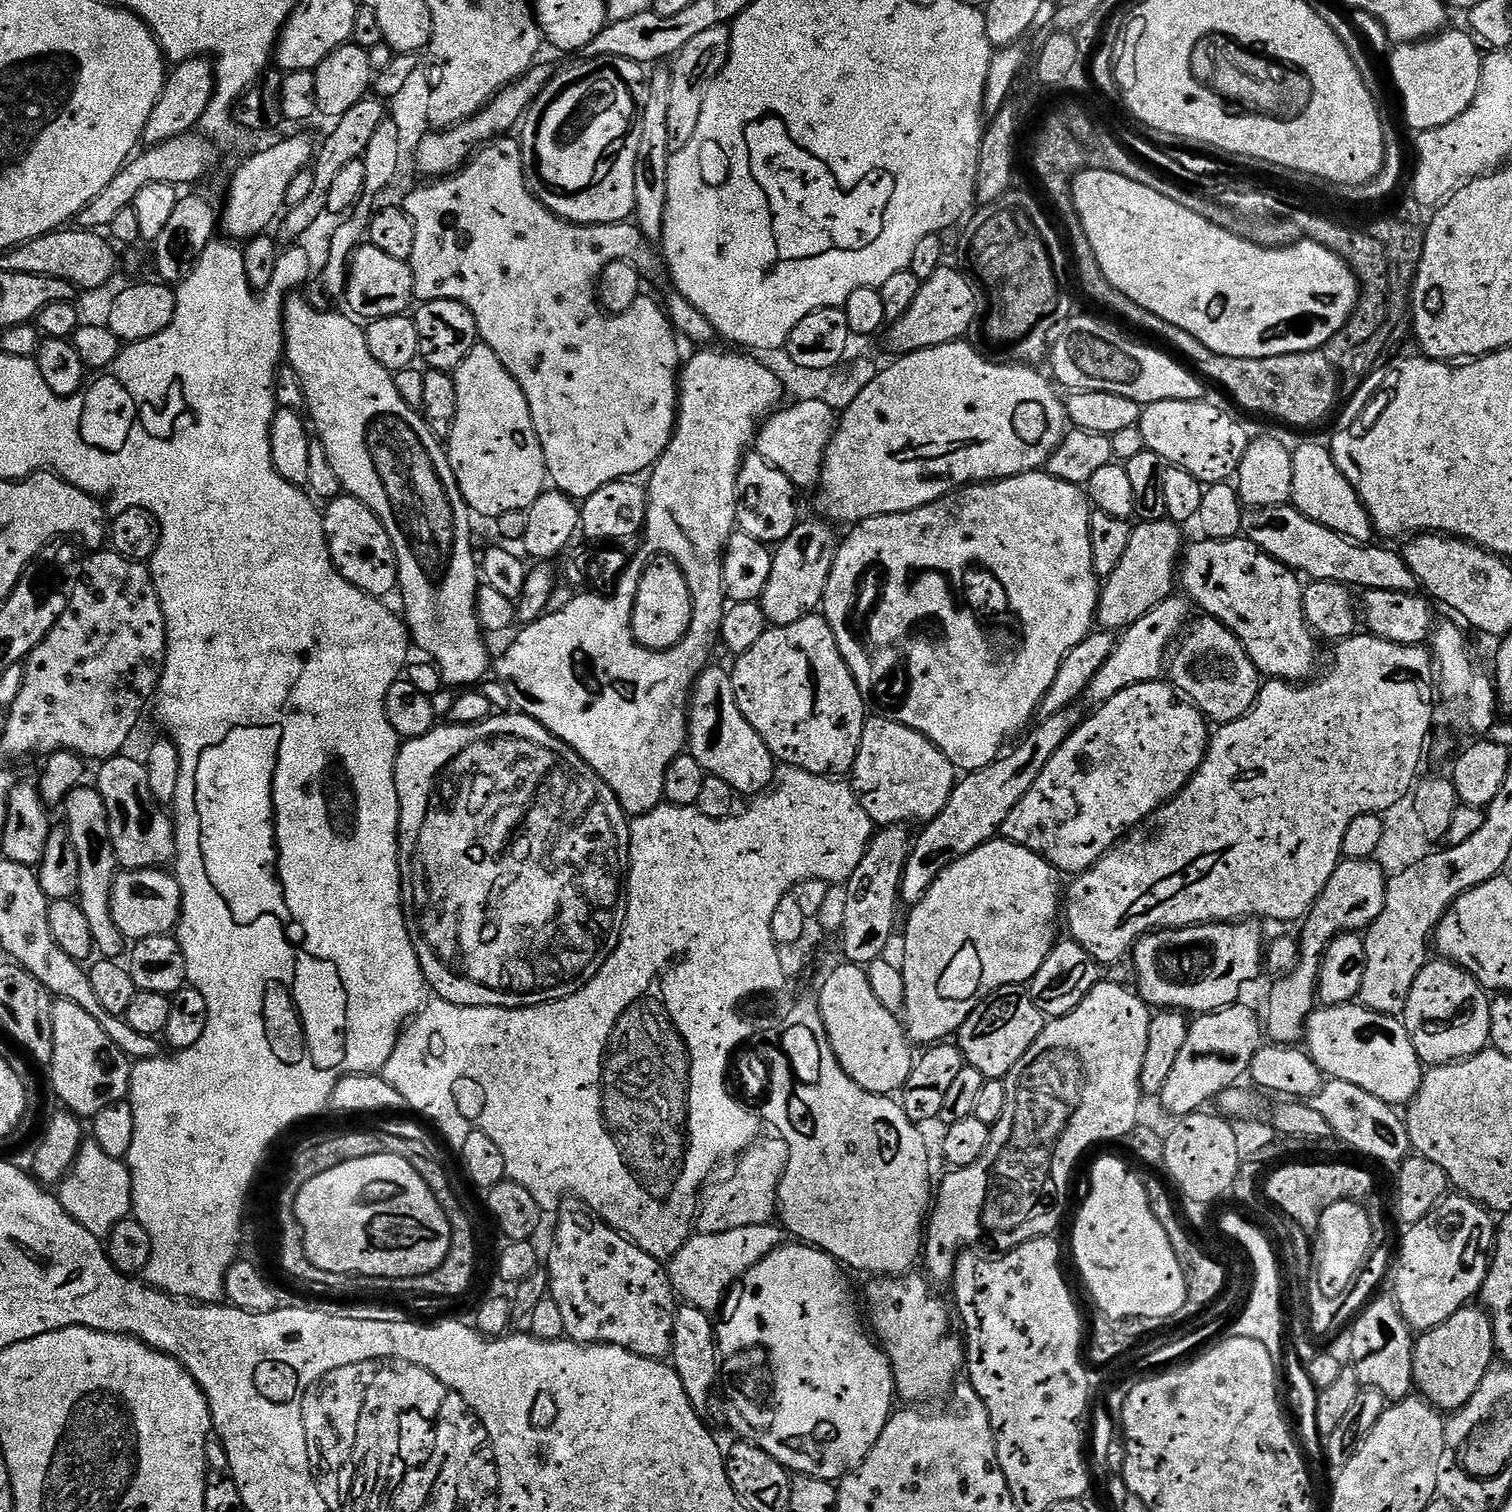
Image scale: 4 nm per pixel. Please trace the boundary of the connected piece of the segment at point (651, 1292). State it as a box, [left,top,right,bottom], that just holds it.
[546,1199,678,1360]

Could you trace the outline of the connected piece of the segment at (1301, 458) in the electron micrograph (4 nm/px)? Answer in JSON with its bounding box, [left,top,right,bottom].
[1291,444,1374,544]

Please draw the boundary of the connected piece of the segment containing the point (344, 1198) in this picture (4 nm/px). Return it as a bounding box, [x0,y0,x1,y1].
[294,1154,452,1278]

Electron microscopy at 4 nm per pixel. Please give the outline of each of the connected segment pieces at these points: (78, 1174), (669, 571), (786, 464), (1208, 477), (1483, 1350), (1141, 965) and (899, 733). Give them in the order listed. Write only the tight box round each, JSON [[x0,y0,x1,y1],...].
[[58,1138,132,1238],[631,557,692,651],[754,399,838,490],[1139,400,1250,484],[1412,1307,1498,1414],[1132,922,1266,1014],[850,715,958,826]]

